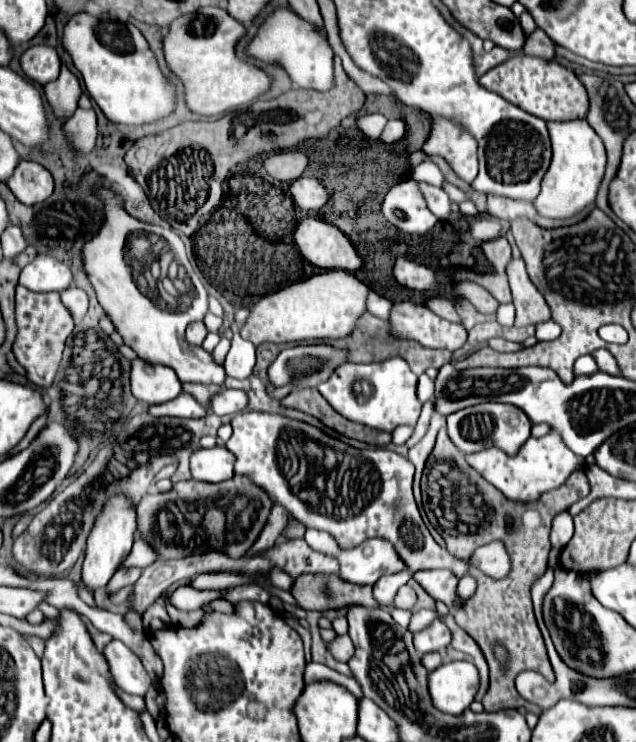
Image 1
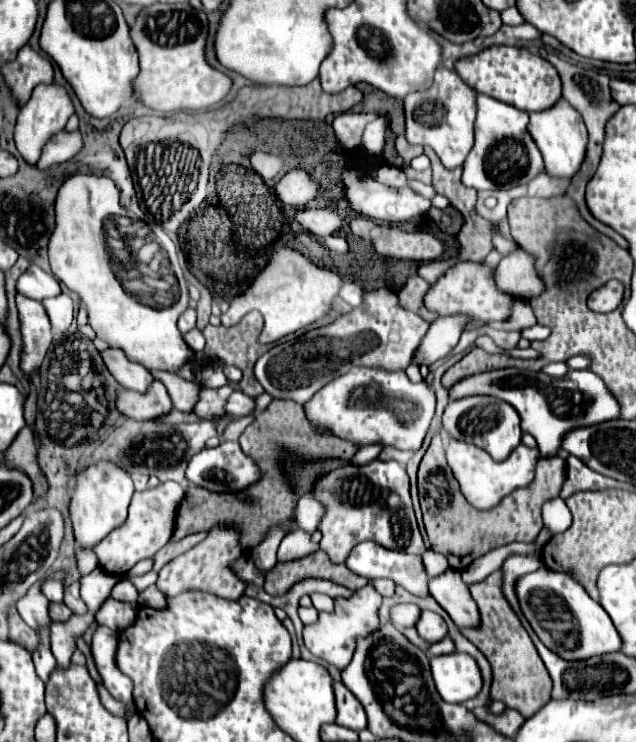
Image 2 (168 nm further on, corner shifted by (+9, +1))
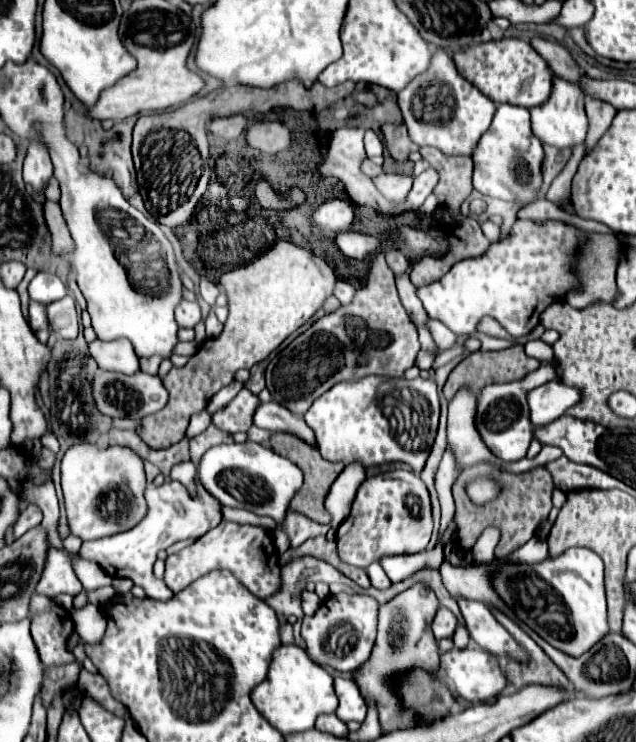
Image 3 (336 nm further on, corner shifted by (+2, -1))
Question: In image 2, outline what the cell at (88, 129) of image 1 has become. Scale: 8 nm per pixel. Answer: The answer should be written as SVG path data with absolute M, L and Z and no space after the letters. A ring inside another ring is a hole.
M60 131L46 143L38 165L42 165L42 169L48 169L56 163L64 163L64 161L72 159L80 149L82 149L82 137L78 131L74 131L74 133Z

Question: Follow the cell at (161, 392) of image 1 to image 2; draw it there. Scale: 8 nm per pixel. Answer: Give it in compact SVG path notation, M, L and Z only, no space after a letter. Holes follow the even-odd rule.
M106 349L106 351L100 351L100 355L102 355L106 369L112 373L112 377L126 389L144 393L148 389L148 385L154 381L150 371L144 369L140 363L130 361L122 353L122 349Z

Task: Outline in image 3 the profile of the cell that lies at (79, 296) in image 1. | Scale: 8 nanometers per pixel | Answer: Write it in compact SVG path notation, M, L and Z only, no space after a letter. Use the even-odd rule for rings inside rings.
M67 295L51 305L47 305L47 315L51 329L61 339L75 339L79 331L79 315L75 309L75 297Z

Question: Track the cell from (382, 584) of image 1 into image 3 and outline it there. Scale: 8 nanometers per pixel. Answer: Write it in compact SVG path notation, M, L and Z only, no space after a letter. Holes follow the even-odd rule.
M339 593L327 597L313 617L303 619L301 635L307 643L309 657L323 667L333 667L337 671L357 671L357 667L361 667L365 659L369 659L375 645L377 613L379 603L369 595Z

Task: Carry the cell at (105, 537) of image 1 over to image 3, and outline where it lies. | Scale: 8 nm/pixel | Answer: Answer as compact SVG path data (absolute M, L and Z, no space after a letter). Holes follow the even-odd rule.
M87 443L73 445L61 459L61 487L71 533L87 541L95 537L109 537L135 527L135 523L139 523L147 511L143 497L145 485L143 461L127 447L95 449ZM109 497L117 497L119 513L115 517L107 517L105 501ZM121 501L125 501L125 507L121 507Z

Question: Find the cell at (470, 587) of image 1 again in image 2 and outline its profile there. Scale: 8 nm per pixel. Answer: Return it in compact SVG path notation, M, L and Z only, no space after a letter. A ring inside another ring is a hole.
M510 543L506 547L498 547L482 557L478 557L476 561L472 561L466 569L462 569L462 581L466 585L482 581L490 573L494 573L494 569L500 569L504 559L514 553L540 553L540 547L536 547L534 543Z

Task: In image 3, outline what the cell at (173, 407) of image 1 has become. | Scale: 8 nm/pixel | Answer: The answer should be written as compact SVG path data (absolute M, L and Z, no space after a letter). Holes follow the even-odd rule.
M99 371L93 381L93 397L97 403L97 409L103 415L109 417L127 417L127 419L143 419L151 413L157 413L167 403L167 389L163 387L163 381L159 377L151 377L147 373L137 375L121 375L121 373L109 373Z

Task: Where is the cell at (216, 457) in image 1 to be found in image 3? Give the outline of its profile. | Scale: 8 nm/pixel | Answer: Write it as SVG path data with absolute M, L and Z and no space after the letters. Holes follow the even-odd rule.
M251 441L229 443L211 447L203 455L197 467L197 477L205 487L205 491L211 493L219 503L247 509L257 515L273 517L277 521L277 533L273 533L275 547L279 553L285 553L285 549L289 549L289 539L285 539L285 533L281 531L279 525L285 519L289 499L297 493L297 489L303 483L303 473L295 467L295 463L259 443Z

